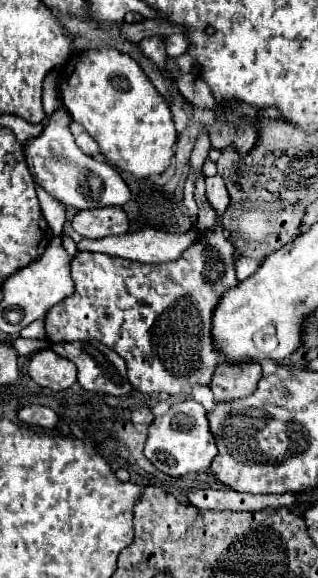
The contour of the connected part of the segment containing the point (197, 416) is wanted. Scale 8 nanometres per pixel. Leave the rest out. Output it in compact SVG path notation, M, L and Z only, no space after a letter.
M195 400L173 404L163 416L155 418L153 424L149 426L149 438L145 442L145 456L157 470L169 476L179 478L189 472L199 472L211 464L215 454L217 454L217 446L209 428L207 410Z

